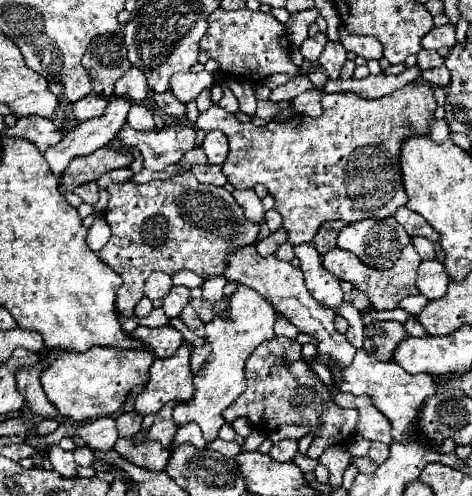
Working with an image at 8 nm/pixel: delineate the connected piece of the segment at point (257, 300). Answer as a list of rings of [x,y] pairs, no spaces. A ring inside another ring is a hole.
[[[239,286],[237,292],[229,298],[229,316],[231,322],[215,316],[209,324],[205,324],[205,332],[207,332],[207,342],[211,344],[213,352],[209,354],[209,358],[205,360],[205,364],[201,366],[199,374],[193,378],[195,384],[195,394],[189,402],[185,404],[177,404],[173,408],[173,420],[175,424],[181,428],[189,422],[199,424],[199,428],[203,430],[203,438],[205,442],[213,442],[219,434],[219,428],[225,424],[223,420],[223,410],[245,392],[245,374],[243,374],[243,366],[245,360],[249,358],[249,354],[263,342],[263,340],[271,340],[273,334],[273,322],[275,322],[275,310],[273,306],[259,296],[255,290],[247,288],[247,286]]]

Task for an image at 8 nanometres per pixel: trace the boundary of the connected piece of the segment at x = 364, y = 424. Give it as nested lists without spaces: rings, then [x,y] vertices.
[[[333,382],[333,388],[329,390],[331,398],[341,408],[357,408],[359,410],[359,424],[357,432],[367,440],[379,440],[385,444],[391,444],[391,426],[389,420],[371,404],[369,396],[351,396],[345,392],[339,392],[339,386]]]

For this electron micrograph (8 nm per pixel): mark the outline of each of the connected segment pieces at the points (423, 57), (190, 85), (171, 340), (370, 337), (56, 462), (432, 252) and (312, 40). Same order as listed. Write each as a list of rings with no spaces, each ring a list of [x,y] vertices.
[[[421,50],[419,54],[417,54],[417,66],[421,68],[421,70],[427,70],[427,68],[437,68],[437,66],[441,66],[445,60],[437,54],[437,50]]]
[[[203,70],[199,74],[193,72],[181,72],[171,78],[171,92],[181,100],[181,102],[191,102],[195,100],[203,90],[215,86],[215,74]]]
[[[137,326],[131,332],[133,340],[143,342],[147,348],[151,348],[155,352],[155,356],[159,358],[169,358],[181,344],[183,344],[183,336],[179,330],[175,330],[173,326],[161,326],[161,328],[145,328],[145,326]]]
[[[373,322],[365,328],[365,342],[363,350],[369,356],[375,356],[377,360],[393,360],[395,348],[401,344],[401,340],[407,338],[407,332],[403,324],[399,322]]]
[[[51,446],[47,450],[55,472],[59,472],[63,478],[77,478],[77,464],[73,460],[73,452],[63,450],[61,446]]]
[[[421,236],[413,238],[413,246],[415,246],[415,250],[419,252],[421,260],[435,260],[435,256],[437,256],[435,244],[433,244],[433,242],[429,242],[427,238],[421,238]]]
[[[317,32],[315,36],[309,36],[309,38],[301,44],[301,54],[303,54],[307,60],[317,62],[317,58],[319,58],[319,54],[323,52],[325,44],[327,44],[327,36],[325,36],[323,32]]]

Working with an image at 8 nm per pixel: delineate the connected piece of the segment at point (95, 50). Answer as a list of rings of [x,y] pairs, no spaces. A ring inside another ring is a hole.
[[[103,34],[91,40],[83,56],[83,68],[87,68],[91,76],[93,92],[109,98],[113,94],[113,84],[131,68],[121,34]]]

